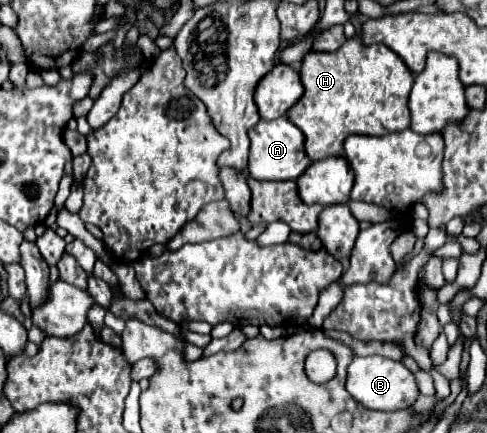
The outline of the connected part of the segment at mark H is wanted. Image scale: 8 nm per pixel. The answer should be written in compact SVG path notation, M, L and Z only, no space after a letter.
M355 36L347 40L335 52L309 52L301 64L301 82L305 86L303 98L287 112L289 120L305 134L305 152L313 162L339 156L343 152L343 142L351 134L365 136L387 136L393 132L403 132L411 126L411 110L407 106L409 92L413 88L413 72L403 64L403 60L383 44L363 46L361 38Z

